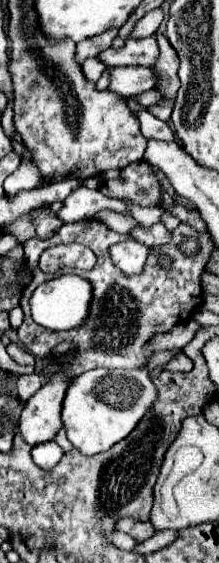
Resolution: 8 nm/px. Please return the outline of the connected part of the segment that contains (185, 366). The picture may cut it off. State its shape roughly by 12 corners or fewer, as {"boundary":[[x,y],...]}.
{"boundary":[[186,354],[172,358],[164,370],[188,372],[192,360]]}

